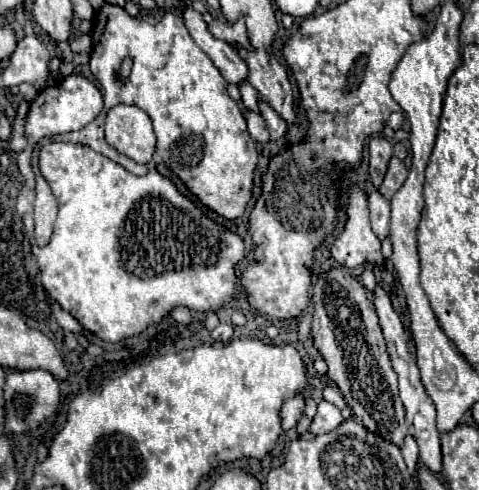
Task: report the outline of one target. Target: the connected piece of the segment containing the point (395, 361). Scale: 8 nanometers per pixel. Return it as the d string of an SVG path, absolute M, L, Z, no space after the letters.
M380 284L376 286L376 292L374 292L374 306L376 306L378 318L380 318L380 328L382 328L386 346L388 346L392 368L398 374L400 400L402 400L402 404L406 408L408 430L410 430L410 434L414 436L414 440L416 440L416 444L420 448L420 460L424 462L424 466L430 472L438 474L442 470L442 452L440 452L440 434L438 434L438 428L436 428L436 408L434 408L434 402L430 400L430 396L424 390L424 384L422 384L422 378L420 378L420 368L418 368L416 358L412 356L412 352L408 348L408 338L404 334L404 326L402 326L398 314L392 308L390 294Z

